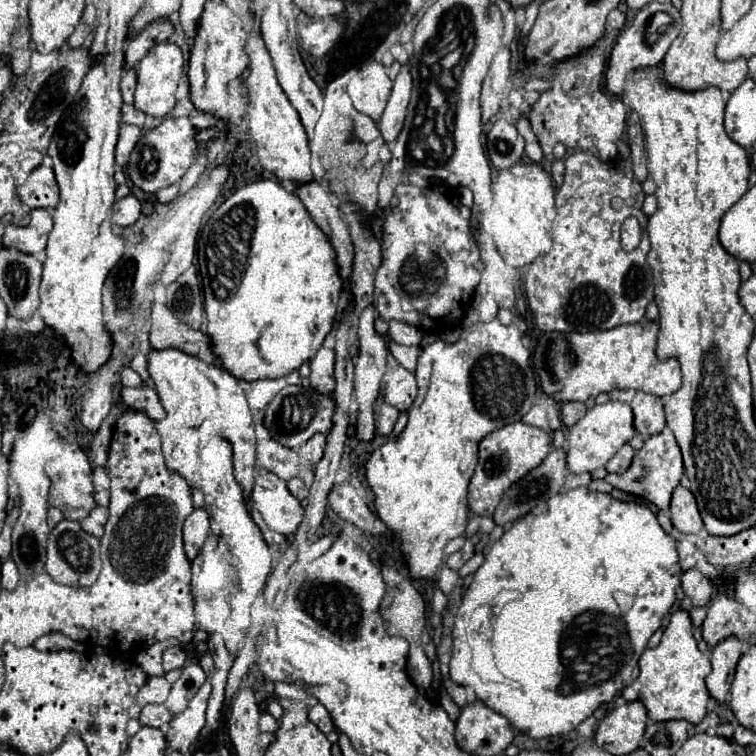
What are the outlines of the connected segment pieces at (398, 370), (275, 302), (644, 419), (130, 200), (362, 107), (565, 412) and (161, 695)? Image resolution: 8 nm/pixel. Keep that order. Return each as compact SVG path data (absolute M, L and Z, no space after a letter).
M396 365L384 385L384 399L398 411L408 411L416 399L416 391L414 373L406 371L402 365Z
M260 179L260 181L248 183L248 185L240 187L238 191L234 191L210 215L208 223L202 227L198 241L196 241L196 257L198 257L198 271L202 275L202 285L204 285L204 311L208 317L208 335L210 335L210 343L212 343L212 353L216 355L218 363L226 371L230 371L234 377L246 379L246 381L284 377L284 375L296 371L302 363L312 361L312 357L316 355L316 349L322 347L326 335L330 333L330 329L334 325L334 317L338 313L338 299L342 295L342 279L338 275L336 255L334 255L334 249L332 249L328 237L312 221L310 213L306 211L306 207L300 201L278 201L278 197L274 197L274 185L276 185L274 179Z
M614 389L610 391L610 399L628 403L634 413L634 429L640 435L656 435L666 427L666 417L664 417L664 407L660 397L636 391L636 389Z
M126 195L124 199L118 199L114 203L114 209L112 209L114 225L126 227L136 223L138 217L140 217L140 201L134 195Z
M370 63L360 69L348 83L348 95L354 103L354 109L370 117L380 119L392 91L392 81L386 75L382 63Z
M568 401L568 403L562 403L562 421L566 427L572 427L584 413L586 413L586 403L580 403L580 401Z
M148 677L146 685L138 691L138 703L164 703L170 693L170 683L164 677Z

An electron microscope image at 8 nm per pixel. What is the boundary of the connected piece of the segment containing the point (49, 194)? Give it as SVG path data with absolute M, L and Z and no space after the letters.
M40 165L38 169L34 169L28 175L26 183L18 189L18 195L20 195L20 201L30 209L56 207L60 195L58 195L58 185L52 169L46 165Z

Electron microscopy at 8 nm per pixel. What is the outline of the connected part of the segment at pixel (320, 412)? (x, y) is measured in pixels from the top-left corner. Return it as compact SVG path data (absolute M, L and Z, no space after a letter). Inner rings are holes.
M284 387L268 405L262 425L270 431L272 439L278 443L294 449L306 443L314 433L326 433L332 427L332 413L334 413L334 401L332 397L324 397L316 393L314 389L304 389L304 387ZM326 413L328 413L328 423L326 423Z

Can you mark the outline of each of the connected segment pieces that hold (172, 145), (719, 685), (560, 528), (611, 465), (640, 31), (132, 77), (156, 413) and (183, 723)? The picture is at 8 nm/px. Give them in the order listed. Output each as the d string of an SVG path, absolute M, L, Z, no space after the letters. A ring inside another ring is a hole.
M166 117L158 127L142 135L136 149L132 151L132 157L126 165L126 173L130 175L130 181L140 187L146 193L156 193L158 189L176 183L192 165L194 155L198 151L196 139L194 139L194 125L188 117Z
M728 637L712 649L712 673L706 677L706 687L716 701L724 701L736 673L738 659L744 651L744 641Z
M588 487L558 493L540 509L520 517L488 549L484 563L474 573L474 583L458 607L460 625L454 623L452 631L454 651L450 659L450 679L458 685L472 687L480 701L508 717L518 731L534 739L570 733L590 717L596 707L610 701L636 679L638 657L652 633L662 627L662 617L676 601L681 576L676 541L672 535L664 533L648 507L624 503L606 493L590 491ZM500 591L520 591L524 601L532 601L532 617L526 617L526 623L512 623L506 619L506 627L500 627L500 659L494 651L494 665L504 679L482 681L472 667L474 641L470 641L468 635L468 621L472 615L470 611L490 603ZM616 591L636 595L630 611L622 613L618 609L614 599Z
M628 443L622 445L622 447L616 451L616 455L608 461L606 471L608 471L608 473L612 473L612 471L626 471L628 465L630 465L630 461L632 461L632 457L634 457L634 449L632 449Z
M652 1L648 3L644 9L640 9L634 17L634 21L618 35L606 71L604 71L604 79L606 79L606 89L610 93L622 95L624 93L624 79L628 75L628 71L638 69L638 67L652 67L662 63L670 43L674 41L674 37L680 33L680 11L672 5L672 3L658 3Z
M132 67L122 73L122 81L120 81L120 91L122 91L124 103L134 101L134 89L136 89L136 69Z
M124 387L122 405L136 405L136 411L146 413L154 421L160 421L160 417L164 417L166 413L164 407L160 405L156 391L150 387Z
M204 683L188 703L184 713L172 717L170 729L166 733L166 741L172 749L188 753L190 747L196 743L196 737L204 727L204 713L206 713L206 701L210 691L212 691L210 683Z

